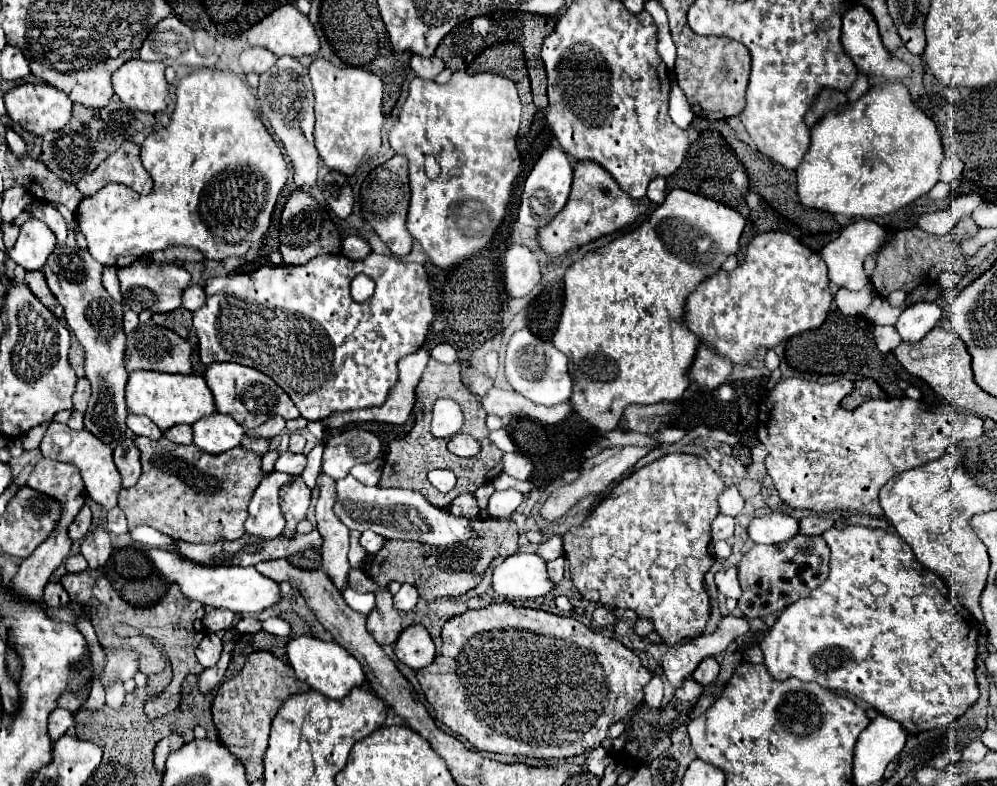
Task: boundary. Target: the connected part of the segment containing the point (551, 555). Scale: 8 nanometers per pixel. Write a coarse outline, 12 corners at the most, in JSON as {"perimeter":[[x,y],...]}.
{"perimeter":[[551,536],[537,552],[543,560],[563,556],[561,536]]}

